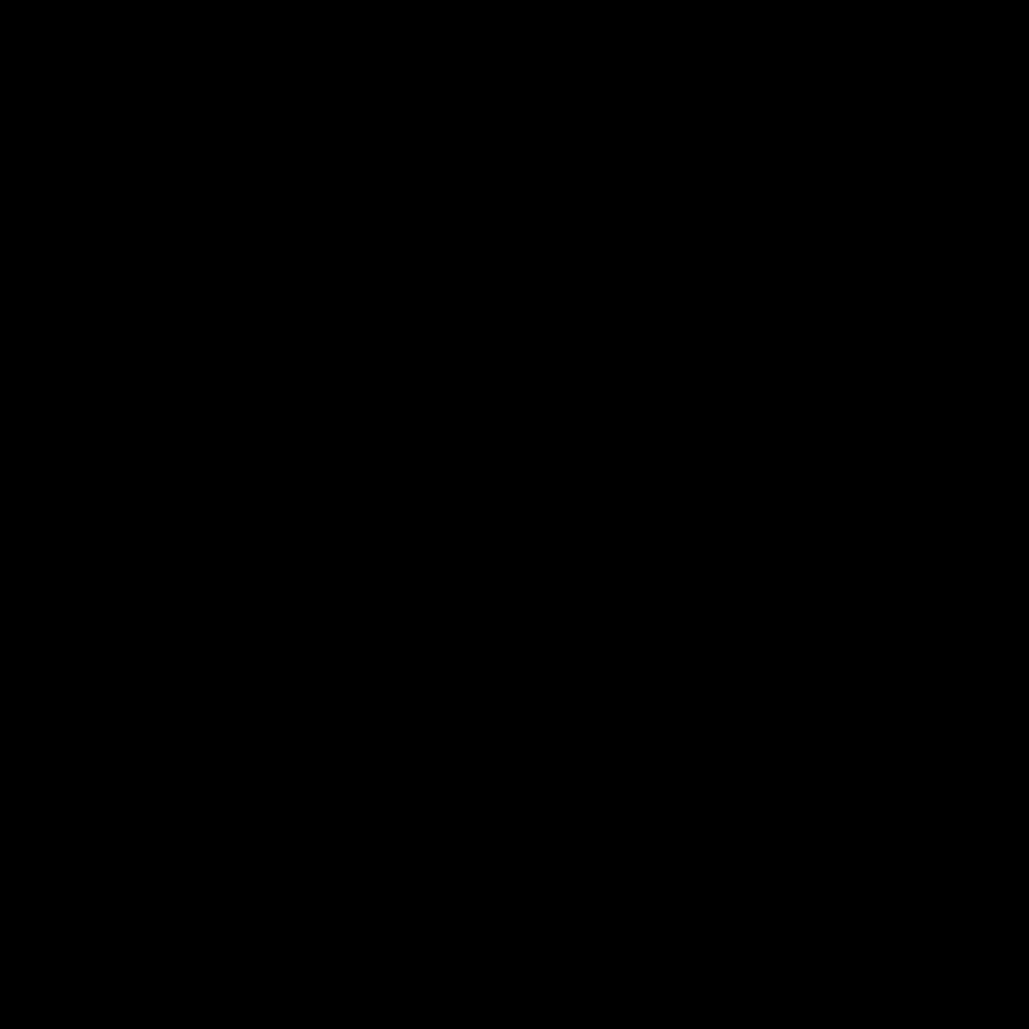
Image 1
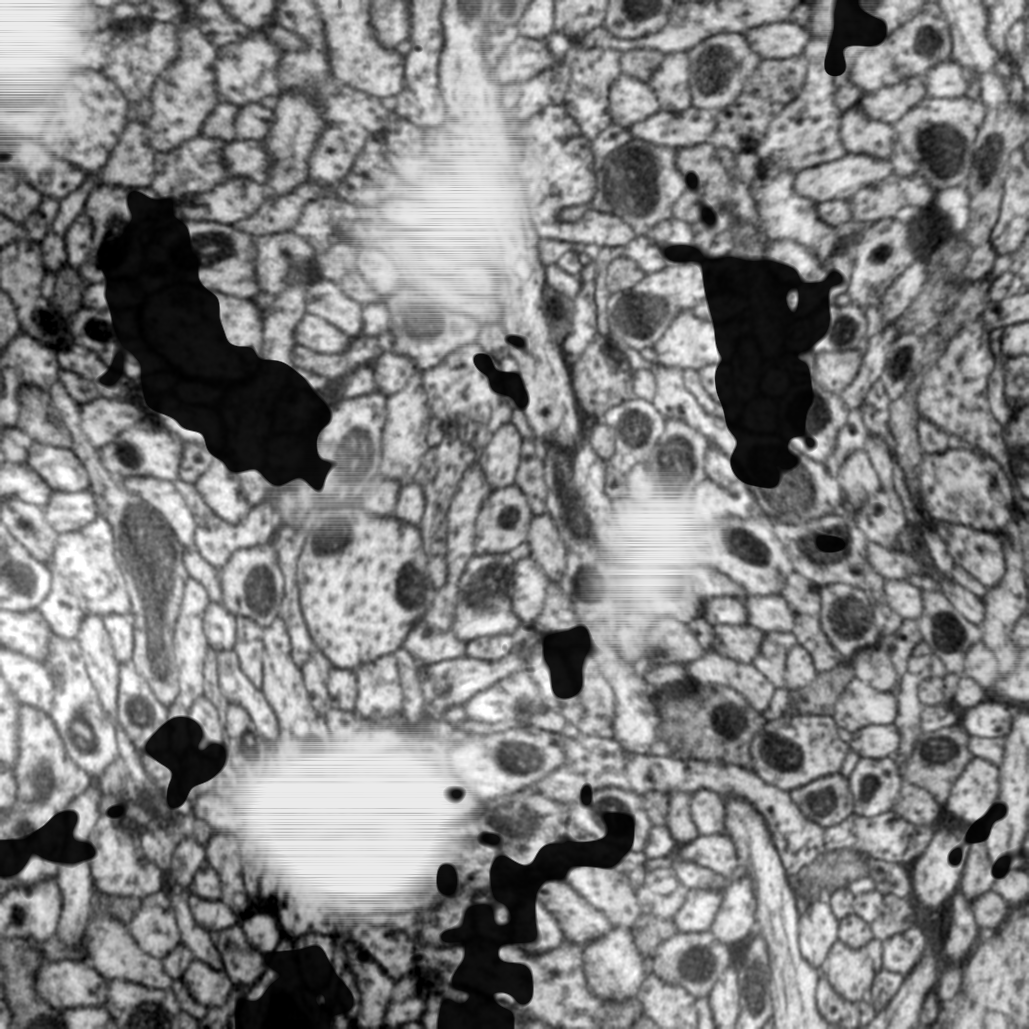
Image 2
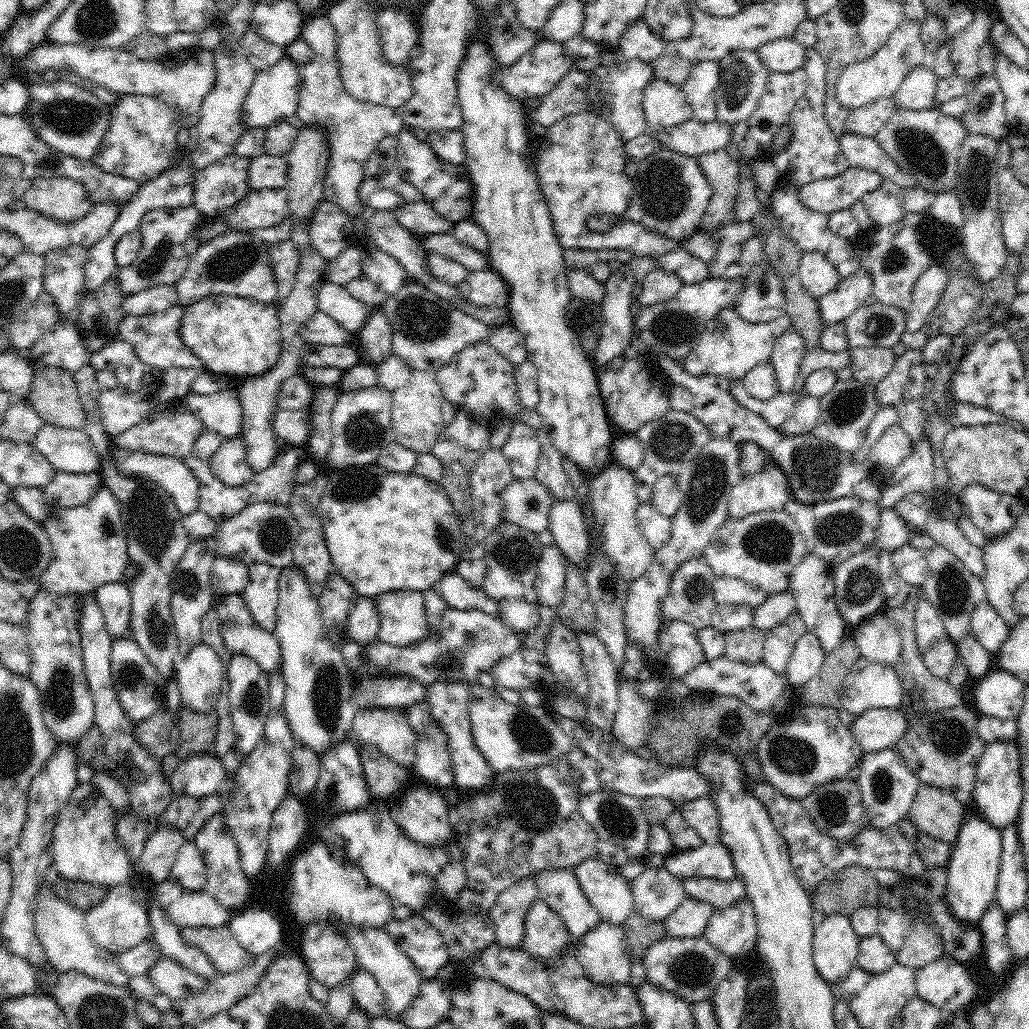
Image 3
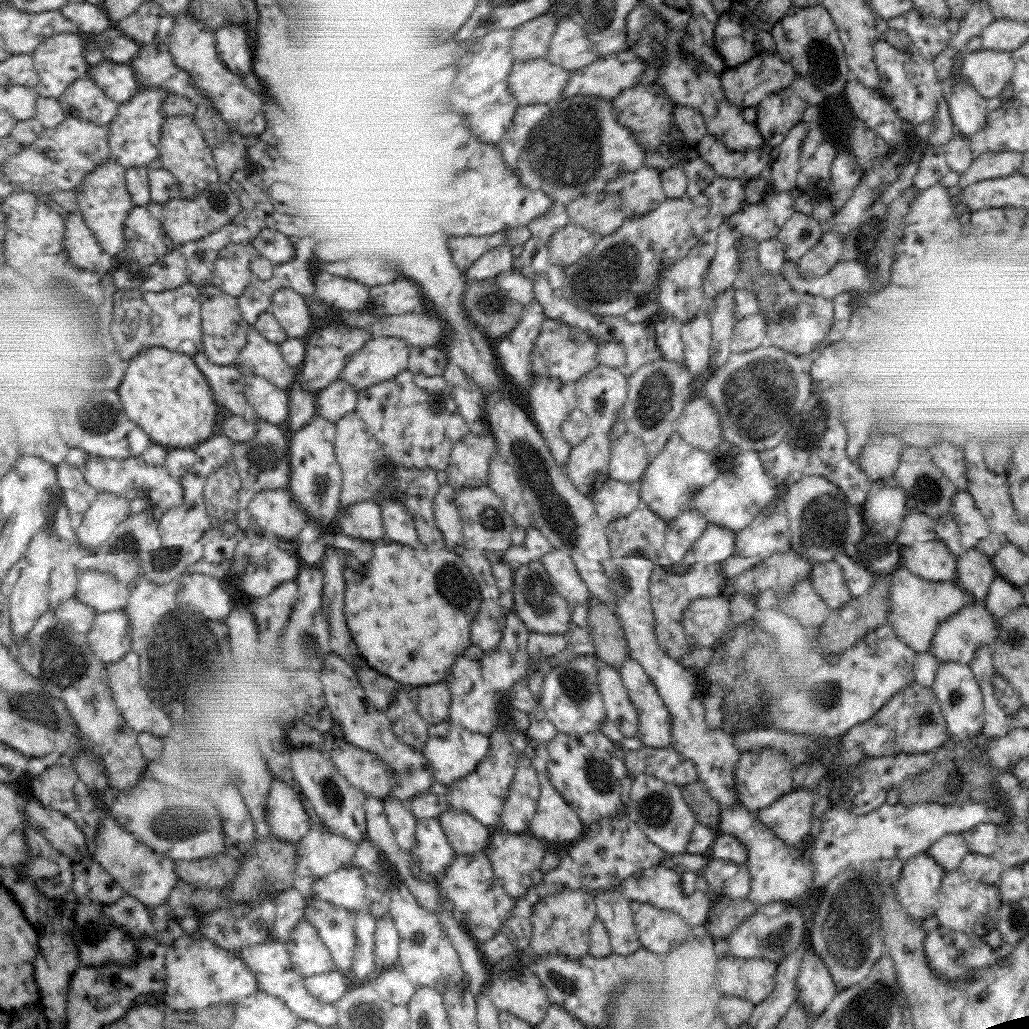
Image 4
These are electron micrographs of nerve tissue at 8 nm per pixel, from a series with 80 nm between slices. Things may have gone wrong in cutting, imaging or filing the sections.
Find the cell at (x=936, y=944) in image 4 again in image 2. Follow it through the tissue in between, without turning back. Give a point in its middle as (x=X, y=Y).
(x=828, y=1004)

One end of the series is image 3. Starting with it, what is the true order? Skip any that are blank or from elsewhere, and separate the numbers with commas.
3, 2, 4

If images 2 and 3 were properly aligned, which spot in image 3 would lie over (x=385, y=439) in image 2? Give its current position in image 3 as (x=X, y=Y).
(x=393, y=418)

